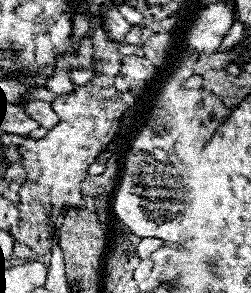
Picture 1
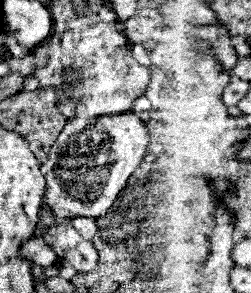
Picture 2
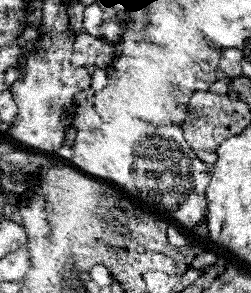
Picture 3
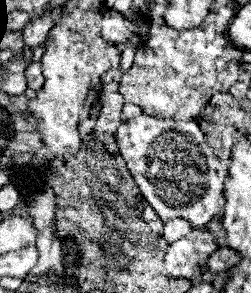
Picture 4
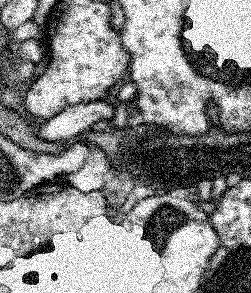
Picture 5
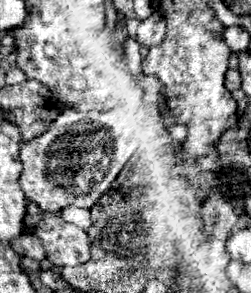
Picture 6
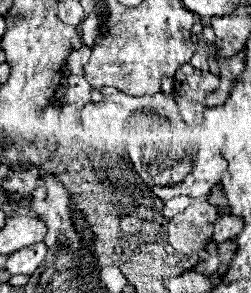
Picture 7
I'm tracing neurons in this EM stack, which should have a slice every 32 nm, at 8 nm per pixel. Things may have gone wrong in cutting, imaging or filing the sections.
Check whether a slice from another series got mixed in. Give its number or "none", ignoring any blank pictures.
5

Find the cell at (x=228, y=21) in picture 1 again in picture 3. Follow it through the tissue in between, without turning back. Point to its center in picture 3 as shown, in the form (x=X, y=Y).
(x=233, y=21)

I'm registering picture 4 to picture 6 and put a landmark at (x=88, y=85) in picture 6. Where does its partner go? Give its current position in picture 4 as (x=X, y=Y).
(x=174, y=93)

